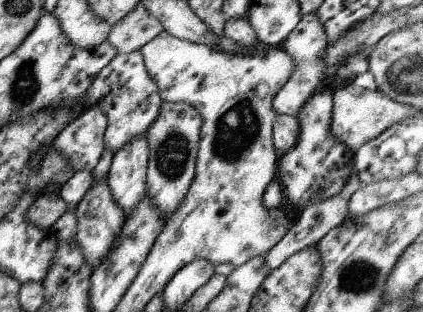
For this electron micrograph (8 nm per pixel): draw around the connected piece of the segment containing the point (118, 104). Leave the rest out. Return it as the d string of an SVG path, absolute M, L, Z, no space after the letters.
M136 50L127 54L116 54L100 69L85 91L85 101L88 107L96 106L106 116L103 144L114 153L132 137L145 135L145 131L158 115L161 99L154 78L146 71L141 51Z

